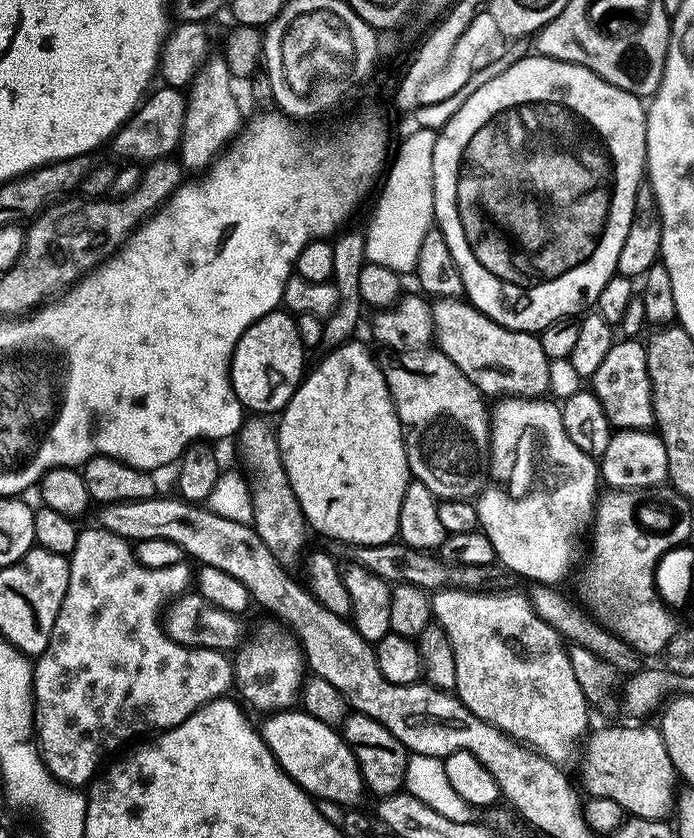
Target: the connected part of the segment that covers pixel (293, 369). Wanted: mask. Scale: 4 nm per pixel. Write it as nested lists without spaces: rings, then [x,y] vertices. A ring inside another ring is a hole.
[[[277,310],[258,318],[238,338],[230,366],[230,382],[238,402],[252,414],[279,414],[296,393],[296,387],[306,375],[306,349],[298,334],[296,316],[287,310]]]

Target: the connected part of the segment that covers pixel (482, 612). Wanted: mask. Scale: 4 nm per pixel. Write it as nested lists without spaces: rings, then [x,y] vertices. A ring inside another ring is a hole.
[[[440,590],[431,597],[435,623],[446,630],[450,646],[454,646],[456,663],[455,695],[482,722],[500,728],[513,740],[533,748],[541,756],[563,765],[572,752],[576,739],[589,731],[588,699],[574,678],[574,666],[570,666],[565,641],[532,608],[527,595],[488,596],[484,592]]]

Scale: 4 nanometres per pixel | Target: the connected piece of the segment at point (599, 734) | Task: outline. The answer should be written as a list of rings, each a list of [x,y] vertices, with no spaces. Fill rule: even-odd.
[[[608,726],[587,737],[582,754],[583,791],[589,797],[610,798],[635,819],[663,819],[674,802],[675,768],[655,726]]]

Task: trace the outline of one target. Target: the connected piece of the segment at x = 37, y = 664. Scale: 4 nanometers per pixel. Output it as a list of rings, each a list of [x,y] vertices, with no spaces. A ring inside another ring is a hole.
[[[84,526],[80,528],[78,542],[74,542],[74,550],[68,565],[70,566],[70,582],[66,586],[66,598],[62,598],[62,610],[58,610],[58,618],[54,618],[54,630],[50,634],[47,650],[41,656],[35,657],[34,660],[32,670],[32,698],[36,709],[34,734],[38,739],[38,747],[52,776],[64,784],[84,786],[97,775],[98,769],[105,763],[104,755],[107,752],[122,747],[127,740],[134,739],[139,732],[159,734],[168,728],[186,722],[186,718],[190,718],[190,714],[194,714],[194,710],[198,710],[202,705],[208,704],[212,700],[221,699],[227,693],[224,691],[233,687],[234,681],[232,678],[232,660],[225,653],[215,652],[209,648],[187,648],[174,642],[164,633],[161,618],[162,609],[176,597],[183,596],[185,592],[189,591],[194,580],[193,569],[188,569],[187,563],[181,562],[165,568],[147,568],[136,559],[133,545],[129,541],[123,540],[121,536],[105,528],[99,526],[86,528]]]

